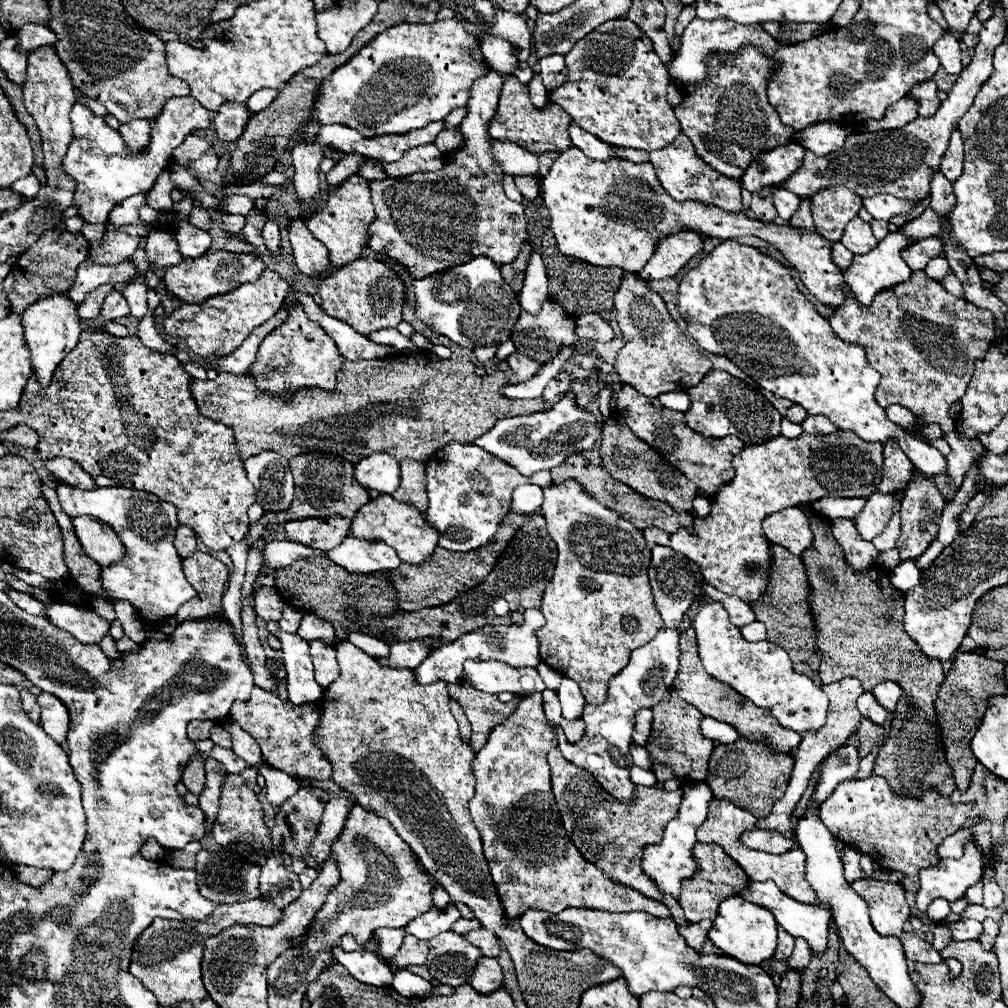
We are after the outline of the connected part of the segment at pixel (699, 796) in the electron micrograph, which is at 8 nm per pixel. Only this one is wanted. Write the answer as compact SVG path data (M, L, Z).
M704 781L688 783L682 789L682 807L679 809L678 819L668 823L662 843L646 845L642 851L642 871L656 883L656 887L662 893L668 893L672 897L680 895L680 881L692 877L694 871L698 869L698 865L692 857L692 847L696 843L696 829L704 823L706 813L708 813L708 801L712 799L712 791Z

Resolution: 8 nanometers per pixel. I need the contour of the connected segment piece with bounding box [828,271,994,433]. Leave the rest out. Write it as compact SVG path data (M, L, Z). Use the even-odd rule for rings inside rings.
M916 271L910 275L908 281L894 285L886 291L880 291L868 307L860 305L856 297L848 295L844 303L834 309L828 321L838 337L866 347L868 361L882 375L876 391L878 405L882 407L888 407L892 403L904 405L914 415L922 415L926 423L938 423L944 433L954 431L954 419L948 413L950 405L964 395L968 381L972 377L974 361L984 359L984 353L992 345L994 317L990 311L980 309L964 299L956 299L942 287L942 283L928 277L920 279L920 271ZM922 321L934 323L938 325L938 329L924 329Z

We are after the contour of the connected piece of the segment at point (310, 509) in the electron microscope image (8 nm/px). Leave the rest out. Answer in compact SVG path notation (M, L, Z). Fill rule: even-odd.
M302 453L290 459L290 467L296 479L296 495L294 501L286 511L280 513L266 513L250 525L250 531L246 535L248 549L262 537L264 527L268 523L286 523L290 519L304 519L304 517L328 517L328 515L348 515L354 517L356 509L360 509L364 503L370 501L368 491L356 483L354 479L354 465L350 461L332 459L326 453Z

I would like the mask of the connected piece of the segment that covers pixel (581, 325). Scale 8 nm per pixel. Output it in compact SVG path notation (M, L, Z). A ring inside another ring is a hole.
M582 315L576 319L576 337L580 341L588 341L588 339L594 339L594 341L610 341L614 337L612 333L612 327L600 317L600 315Z

